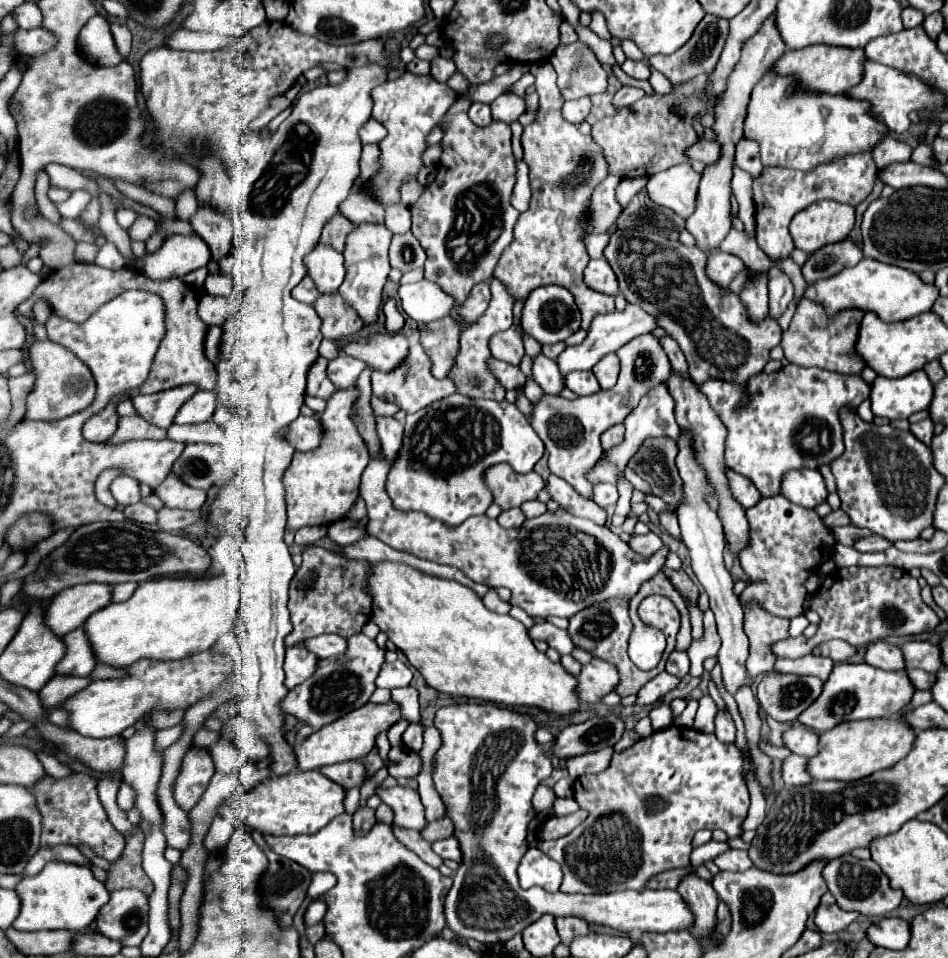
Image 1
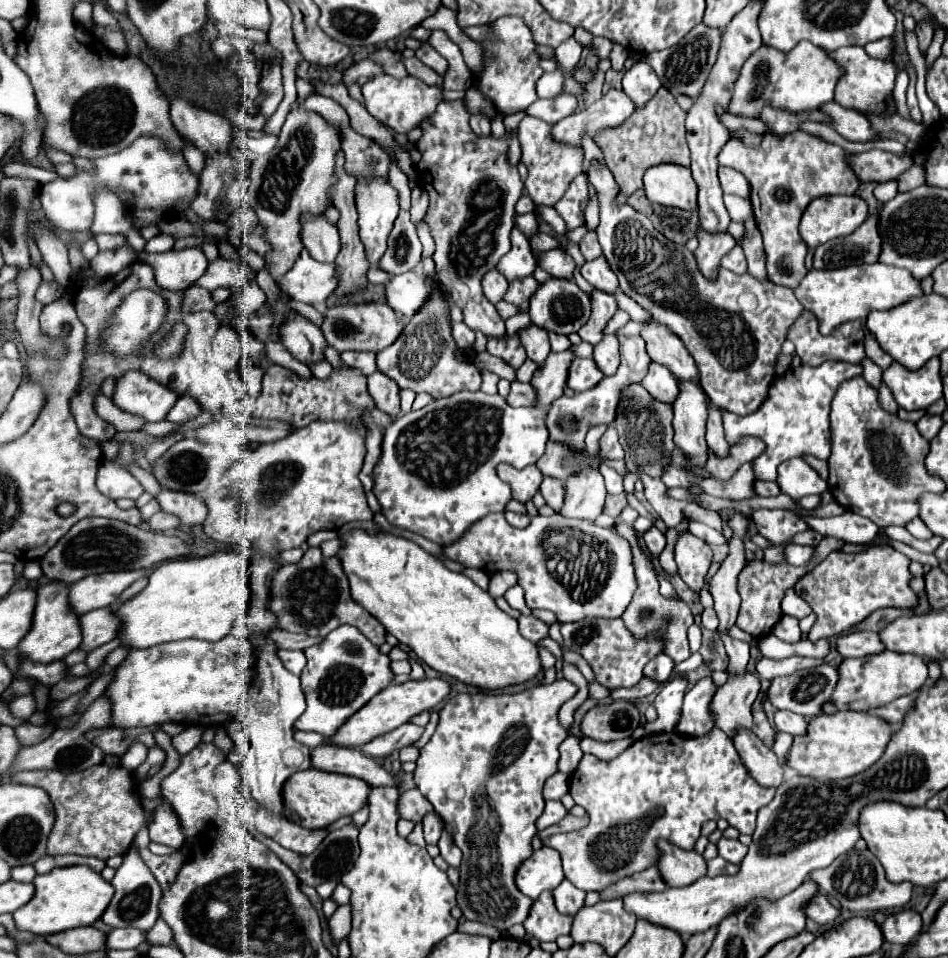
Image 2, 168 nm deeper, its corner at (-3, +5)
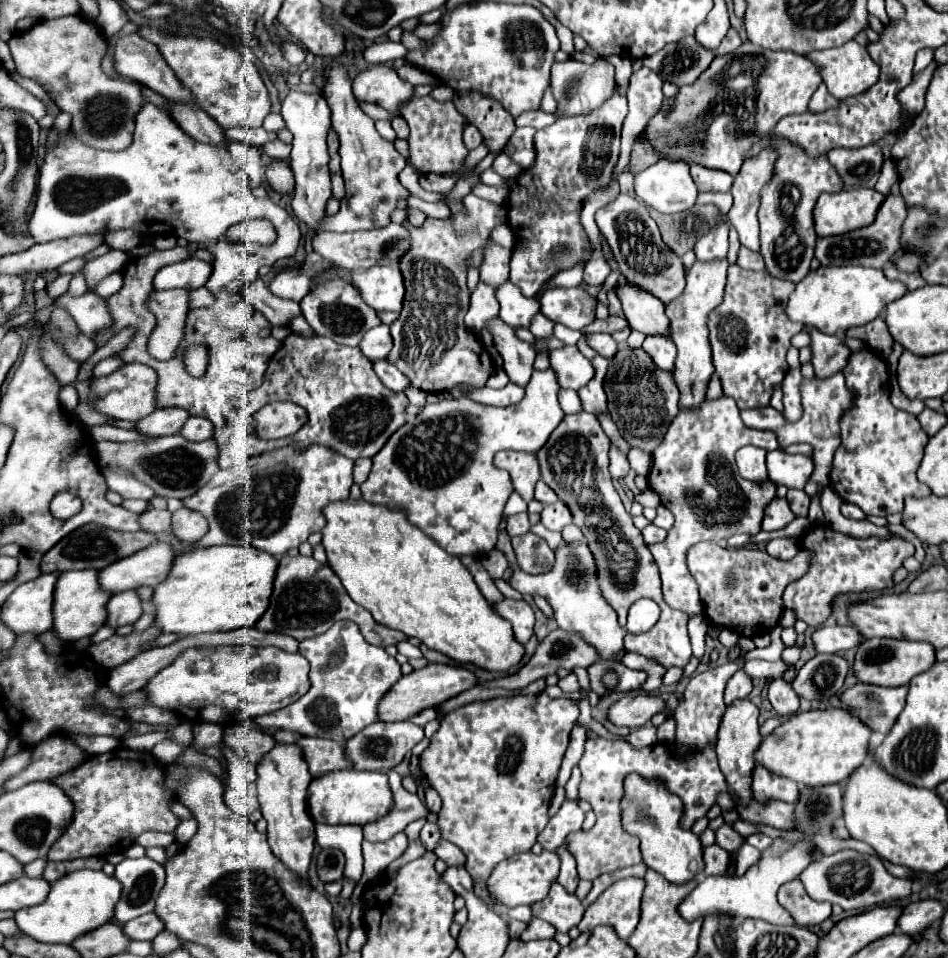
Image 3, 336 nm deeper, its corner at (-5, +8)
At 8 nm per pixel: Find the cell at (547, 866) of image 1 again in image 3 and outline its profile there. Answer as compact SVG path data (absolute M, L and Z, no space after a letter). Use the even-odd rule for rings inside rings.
M532 851L518 853L496 865L496 869L488 879L488 891L492 899L500 905L508 907L532 905L548 895L550 885L558 879L558 871L560 871L560 855L556 851L542 851L540 855L534 855Z

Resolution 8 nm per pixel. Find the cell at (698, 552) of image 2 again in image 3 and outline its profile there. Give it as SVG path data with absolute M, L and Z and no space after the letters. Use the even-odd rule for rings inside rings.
M696 543L694 547L688 549L688 561L686 563L688 563L690 575L698 583L700 599L704 603L708 623L714 623L714 625L720 625L720 627L724 625L724 627L736 631L742 637L756 637L756 635L770 633L778 625L780 615L784 611L782 593L784 593L786 585L790 585L792 581L800 579L810 569L812 557L814 557L812 551L802 549L794 559L782 561L782 559L774 559L766 551L758 551L758 549L746 549L746 547L742 547L742 549L734 551L734 549L724 549L718 543ZM728 577L732 577L736 581L734 587L726 585Z

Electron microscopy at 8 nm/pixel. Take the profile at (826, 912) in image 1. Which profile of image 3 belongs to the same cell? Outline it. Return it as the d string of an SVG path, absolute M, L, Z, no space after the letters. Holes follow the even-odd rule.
M800 881L786 883L780 889L778 899L780 899L780 905L794 917L794 921L798 925L806 925L806 927L820 925L832 913L832 905L826 903L826 901L820 903L820 901L810 899Z

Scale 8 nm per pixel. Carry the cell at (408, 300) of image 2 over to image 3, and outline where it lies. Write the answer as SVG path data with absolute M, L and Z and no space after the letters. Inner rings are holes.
M370 267L366 271L350 271L352 285L360 289L364 301L376 311L402 311L404 277L398 267Z

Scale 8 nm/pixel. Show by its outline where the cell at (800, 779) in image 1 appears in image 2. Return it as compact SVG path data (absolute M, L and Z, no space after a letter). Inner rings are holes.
M776 732L776 738L774 738L774 746L772 746L772 750L776 752L776 756L778 756L782 762L784 762L784 758L786 758L790 746L792 746L792 736L790 736L790 734L782 734L782 732Z

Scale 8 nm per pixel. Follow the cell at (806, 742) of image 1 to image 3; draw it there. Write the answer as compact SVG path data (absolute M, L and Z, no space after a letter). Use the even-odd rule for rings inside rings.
M774 679L774 681L770 683L768 699L770 699L774 711L776 711L780 717L790 717L790 715L796 715L796 713L798 713L800 699L798 699L798 695L792 691L790 683L784 681L784 679Z

